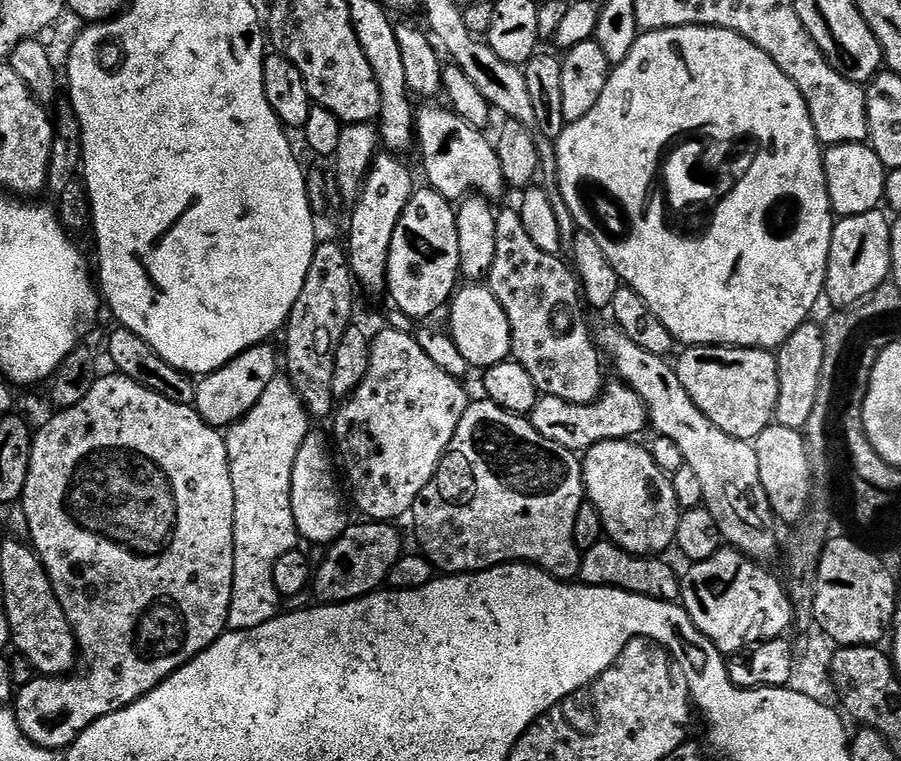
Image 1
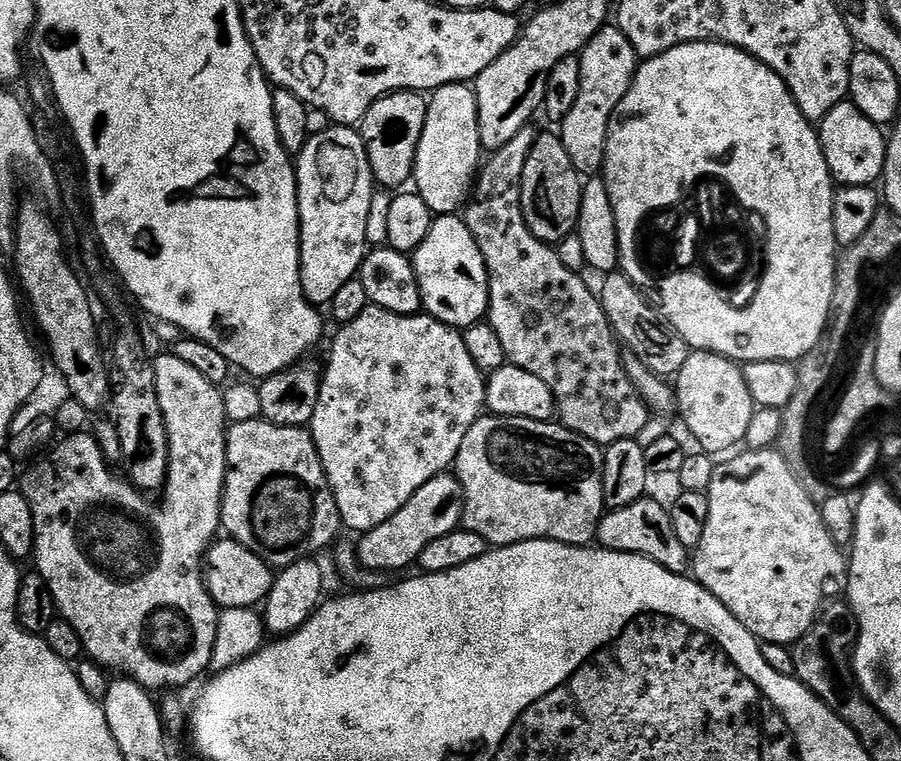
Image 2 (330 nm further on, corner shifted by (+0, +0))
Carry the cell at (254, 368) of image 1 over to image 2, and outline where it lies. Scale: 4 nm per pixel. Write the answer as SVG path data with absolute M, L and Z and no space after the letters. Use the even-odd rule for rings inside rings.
M333 126L322 134L309 136L306 146L295 157L294 167L300 211L300 281L304 299L317 306L328 306L340 287L357 279L364 257L370 251L368 223L372 220L372 199L378 193L378 185L370 170L364 140L352 126Z

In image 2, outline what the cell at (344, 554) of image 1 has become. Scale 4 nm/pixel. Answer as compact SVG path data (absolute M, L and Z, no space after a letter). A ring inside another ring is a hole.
M445 474L430 478L394 518L386 518L382 526L374 526L374 530L363 533L358 541L359 563L371 572L388 572L397 574L419 561L422 550L442 538L446 534L456 531L461 527L464 519L464 491L460 480L455 474Z

